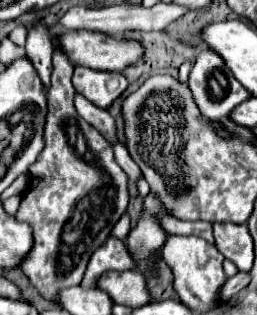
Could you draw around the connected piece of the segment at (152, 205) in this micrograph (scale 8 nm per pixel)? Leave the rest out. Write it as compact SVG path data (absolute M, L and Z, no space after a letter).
M150 191L142 199L142 213L138 217L136 227L126 237L128 253L134 259L134 271L148 275L158 275L158 251L166 243L166 231L162 227L160 215L170 215L164 209L160 199Z

